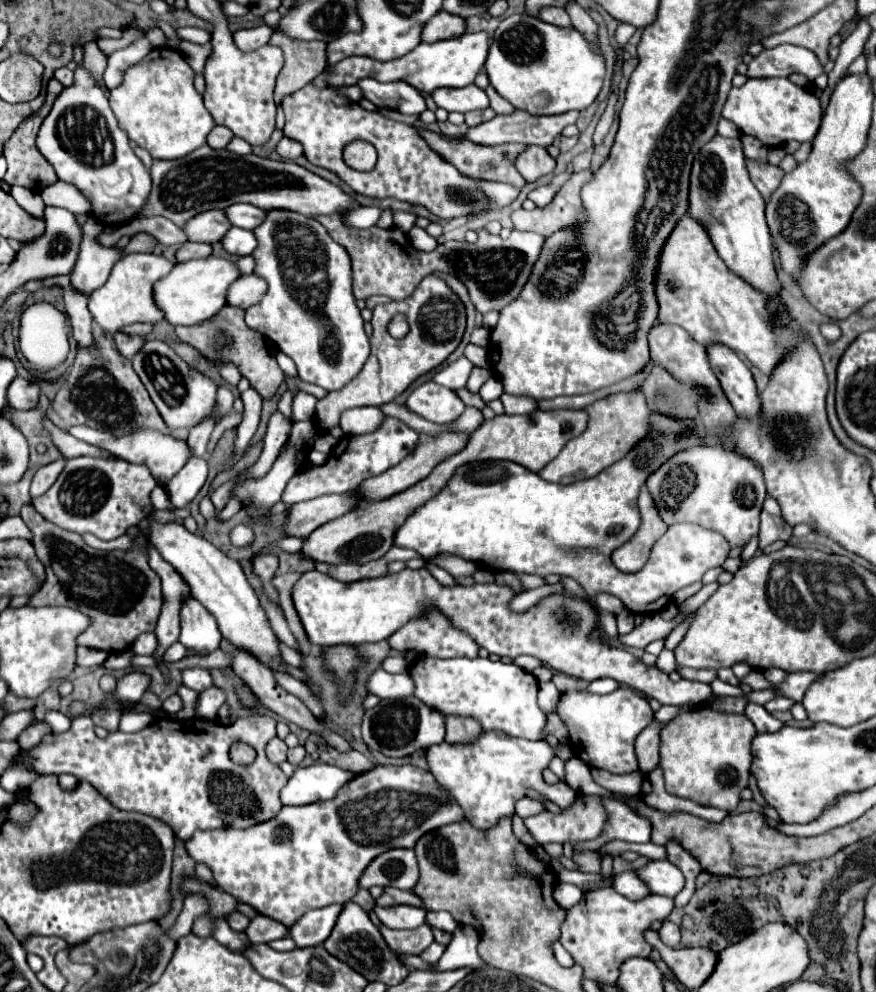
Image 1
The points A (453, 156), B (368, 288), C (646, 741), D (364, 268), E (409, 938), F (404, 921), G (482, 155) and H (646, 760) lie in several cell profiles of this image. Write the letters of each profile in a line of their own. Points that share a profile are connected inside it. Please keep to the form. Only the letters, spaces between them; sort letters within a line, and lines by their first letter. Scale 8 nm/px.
A G
B D
C H
E
F

